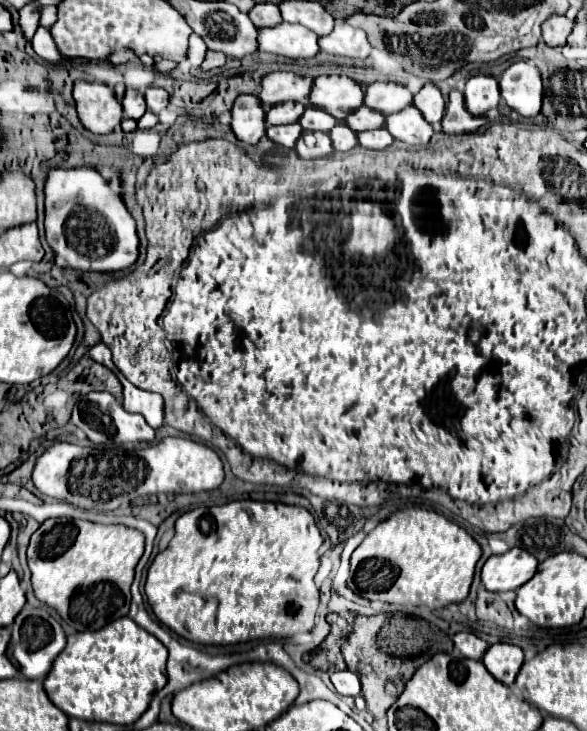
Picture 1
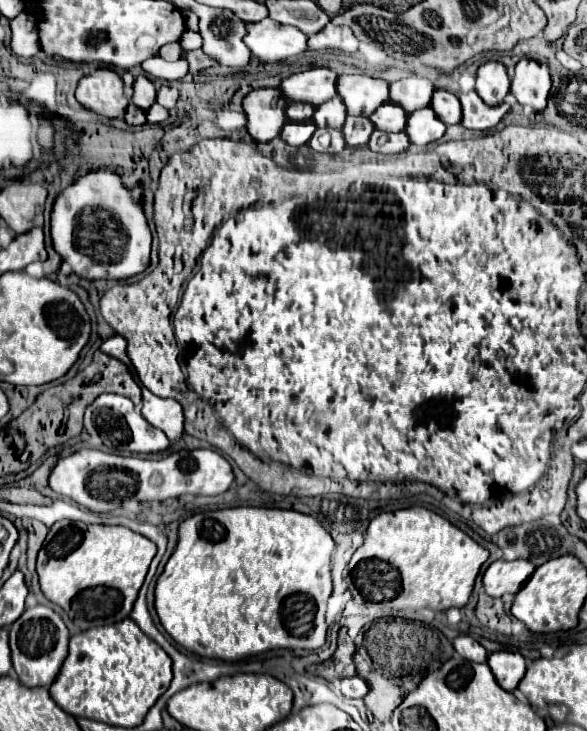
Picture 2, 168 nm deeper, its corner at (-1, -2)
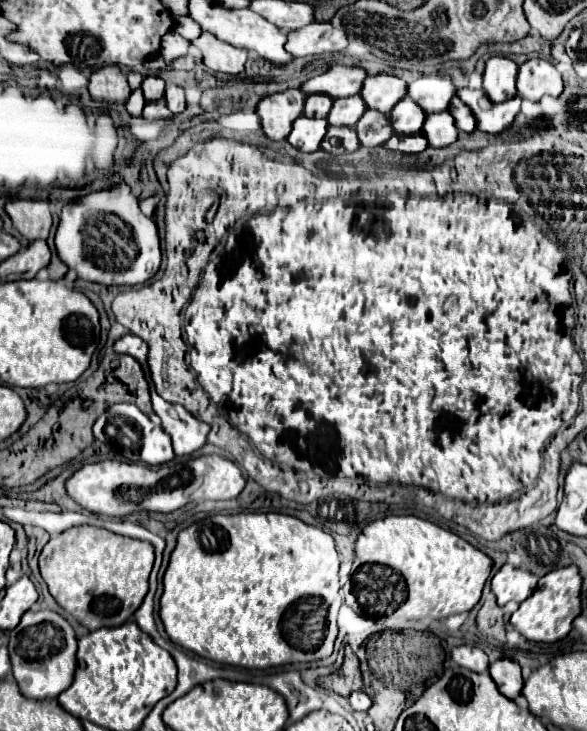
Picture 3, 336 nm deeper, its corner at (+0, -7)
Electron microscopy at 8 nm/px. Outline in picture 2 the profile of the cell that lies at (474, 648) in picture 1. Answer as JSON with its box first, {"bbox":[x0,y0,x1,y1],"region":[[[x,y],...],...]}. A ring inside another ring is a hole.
{"bbox":[453,635,487,663],"region":[[[461,635],[453,641],[453,647],[461,657],[465,657],[467,661],[475,661],[475,663],[485,663],[487,661],[487,651],[481,643],[477,643],[473,637],[469,635]]]}

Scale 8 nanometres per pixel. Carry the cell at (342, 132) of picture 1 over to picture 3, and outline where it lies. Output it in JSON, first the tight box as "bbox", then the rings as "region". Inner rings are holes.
{"bbox":[356,110,394,146],"region":[[[366,110],[356,124],[356,130],[362,146],[380,146],[394,134],[390,114],[380,114],[378,110]]]}

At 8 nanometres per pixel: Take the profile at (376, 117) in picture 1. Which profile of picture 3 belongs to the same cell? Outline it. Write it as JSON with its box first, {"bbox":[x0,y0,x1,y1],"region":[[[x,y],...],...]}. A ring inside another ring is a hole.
{"bbox":[392,98,426,134],"region":[[[404,98],[392,108],[392,126],[396,134],[418,134],[424,126],[426,112],[412,102],[412,98]]]}

